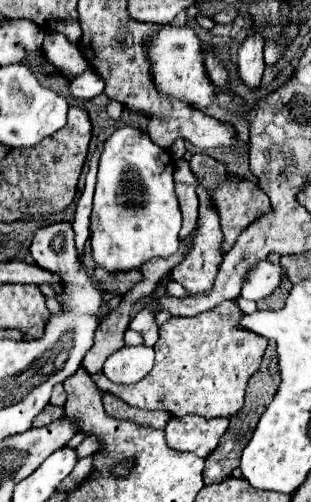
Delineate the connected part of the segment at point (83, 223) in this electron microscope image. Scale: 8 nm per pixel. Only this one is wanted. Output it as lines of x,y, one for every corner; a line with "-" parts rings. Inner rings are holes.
103,142
97,144
97,150
91,154
89,160
89,172
87,172
85,188
81,194
75,209
73,229
75,232
76,248
80,258
83,258
85,242
90,234
89,220
92,211
93,194
97,180
97,168
99,168
99,156
101,156

